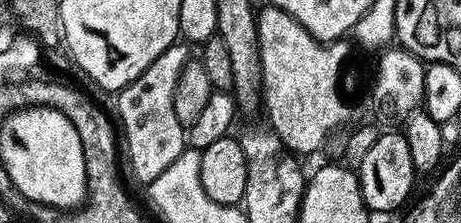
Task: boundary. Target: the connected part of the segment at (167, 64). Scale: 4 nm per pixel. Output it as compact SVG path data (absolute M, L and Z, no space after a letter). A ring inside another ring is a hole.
M185 44L169 46L162 54L155 56L151 64L147 64L147 68L138 78L131 80L131 84L124 86L116 95L117 114L121 117L122 128L125 129L123 142L124 145L125 142L129 145L129 166L142 184L155 181L187 148L186 127L181 126L178 118L175 117L175 84L179 84L179 72L183 72L183 68L191 60L188 49L190 47Z

